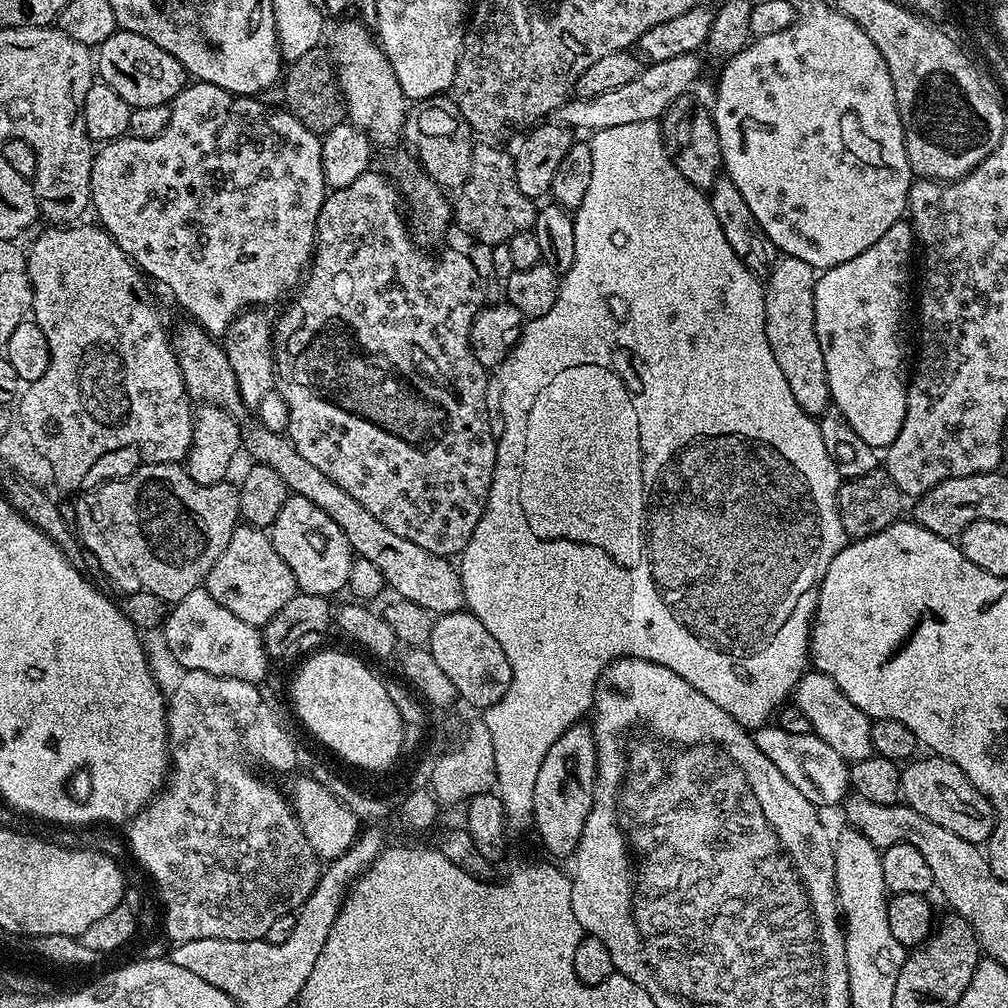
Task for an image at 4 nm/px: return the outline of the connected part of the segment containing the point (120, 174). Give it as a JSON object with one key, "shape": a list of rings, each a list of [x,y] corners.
{"shape":[[[189,83],[183,93],[172,100],[170,122],[160,136],[149,140],[133,136],[116,139],[105,143],[92,158],[90,208],[93,213],[96,211],[95,219],[99,227],[112,235],[114,242],[118,242],[120,249],[145,277],[165,284],[169,294],[192,315],[189,317],[214,338],[223,337],[237,316],[249,306],[264,306],[260,304],[272,304],[279,296],[287,297],[303,281],[312,262],[312,249],[316,247],[316,223],[326,195],[321,137],[306,130],[306,126],[302,126],[302,122],[298,122],[298,118],[294,118],[291,112],[279,107],[267,108],[260,100],[263,99],[256,96],[236,96],[233,92],[222,90],[222,86]]]}

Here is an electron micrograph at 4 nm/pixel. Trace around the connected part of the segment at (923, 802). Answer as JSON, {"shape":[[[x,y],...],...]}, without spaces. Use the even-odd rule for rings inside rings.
{"shape":[[[928,754],[925,757],[925,760],[916,758],[903,765],[900,773],[900,791],[903,803],[918,810],[918,814],[922,814],[922,818],[930,818],[930,822],[938,822],[938,826],[946,826],[946,830],[958,834],[958,838],[966,838],[966,842],[977,846],[987,845],[990,834],[998,823],[990,802],[972,785],[970,778],[966,778],[966,774],[962,774],[962,770],[958,770],[958,766],[954,762],[935,754]]]}

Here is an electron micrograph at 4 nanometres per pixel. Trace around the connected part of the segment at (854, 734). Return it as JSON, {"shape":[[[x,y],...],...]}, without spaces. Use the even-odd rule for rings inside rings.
{"shape":[[[815,670],[805,671],[804,677],[796,683],[794,703],[802,714],[806,714],[806,720],[810,722],[813,736],[822,738],[826,746],[831,746],[837,754],[849,762],[864,760],[873,755],[872,751],[872,720],[842,690],[838,690],[838,684],[826,674]]]}

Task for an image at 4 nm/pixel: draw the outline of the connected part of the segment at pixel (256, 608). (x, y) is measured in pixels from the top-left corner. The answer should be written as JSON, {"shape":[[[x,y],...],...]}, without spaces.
{"shape":[[[246,523],[236,527],[230,542],[226,542],[226,550],[222,550],[222,558],[210,566],[210,574],[202,587],[214,602],[230,610],[230,614],[257,626],[270,622],[270,618],[298,594],[294,574],[290,574],[290,566],[282,562],[278,550],[274,550],[271,535],[263,528]]]}

